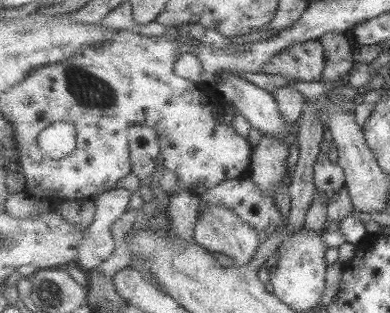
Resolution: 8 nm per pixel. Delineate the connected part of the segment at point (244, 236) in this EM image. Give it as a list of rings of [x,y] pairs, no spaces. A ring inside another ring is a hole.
[[[202,199],[201,208],[197,213],[193,237],[197,244],[201,244],[215,254],[223,253],[234,259],[233,265],[243,266],[257,254],[261,245],[258,241],[259,238],[260,235],[257,234],[257,231],[251,225],[248,225],[234,210],[224,204],[215,204]]]

